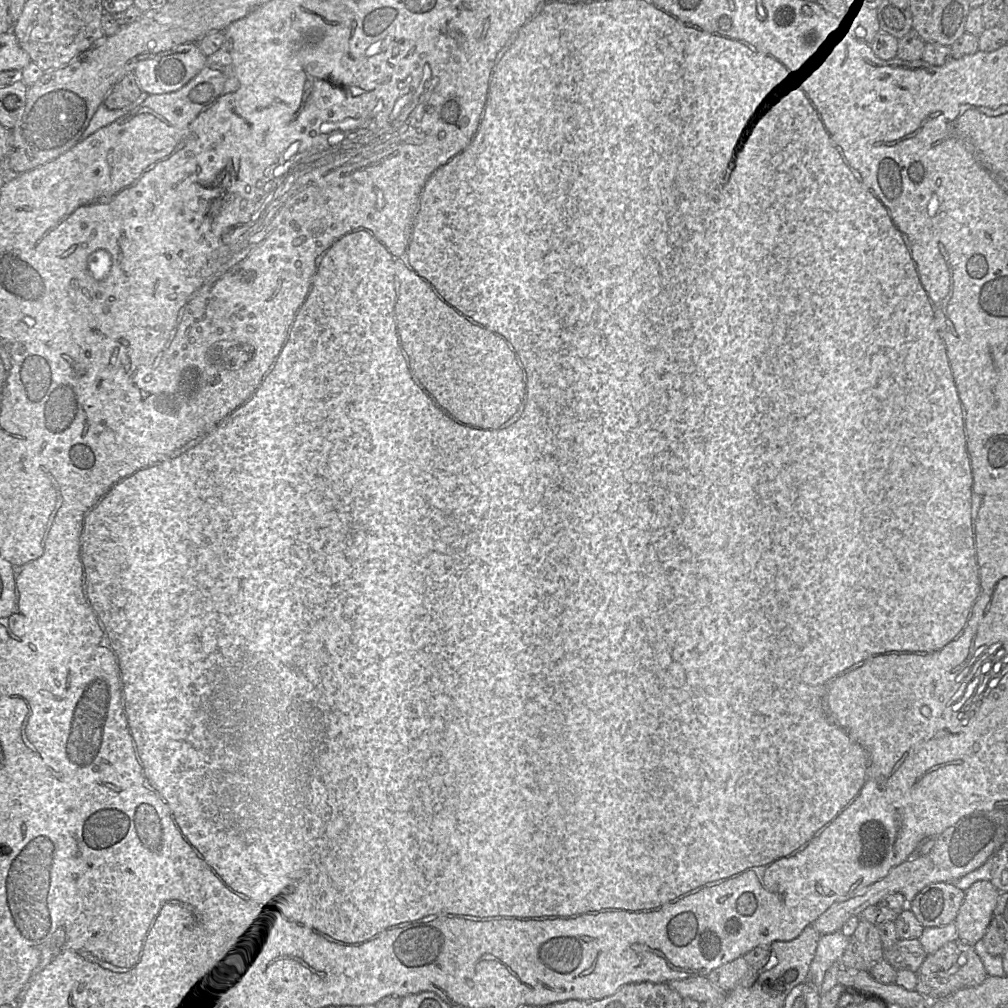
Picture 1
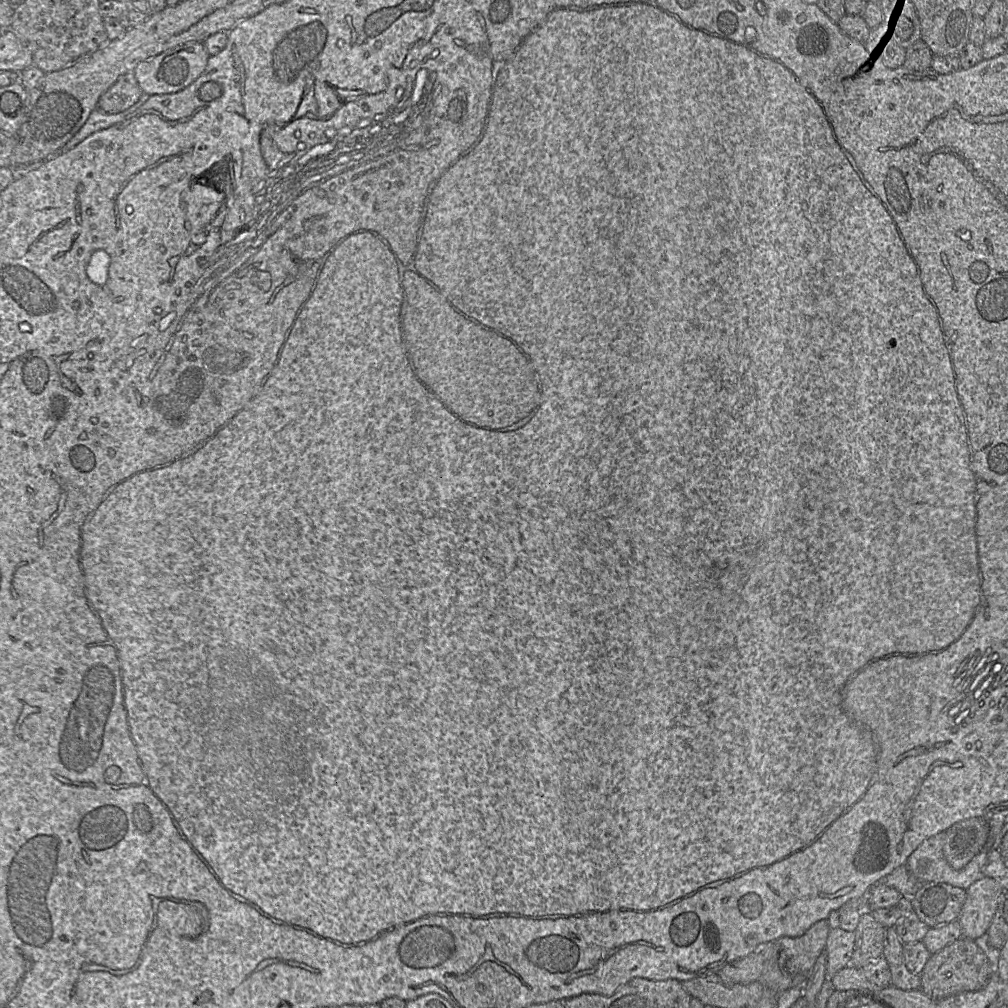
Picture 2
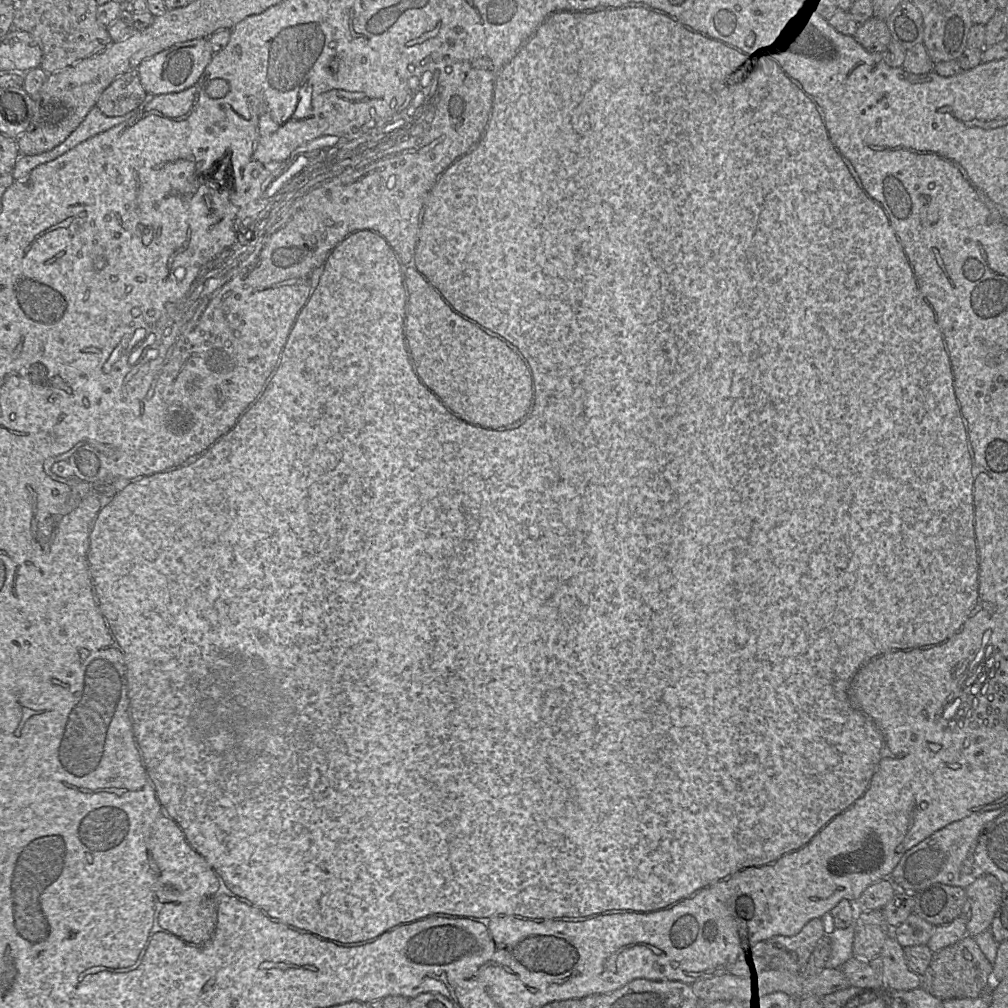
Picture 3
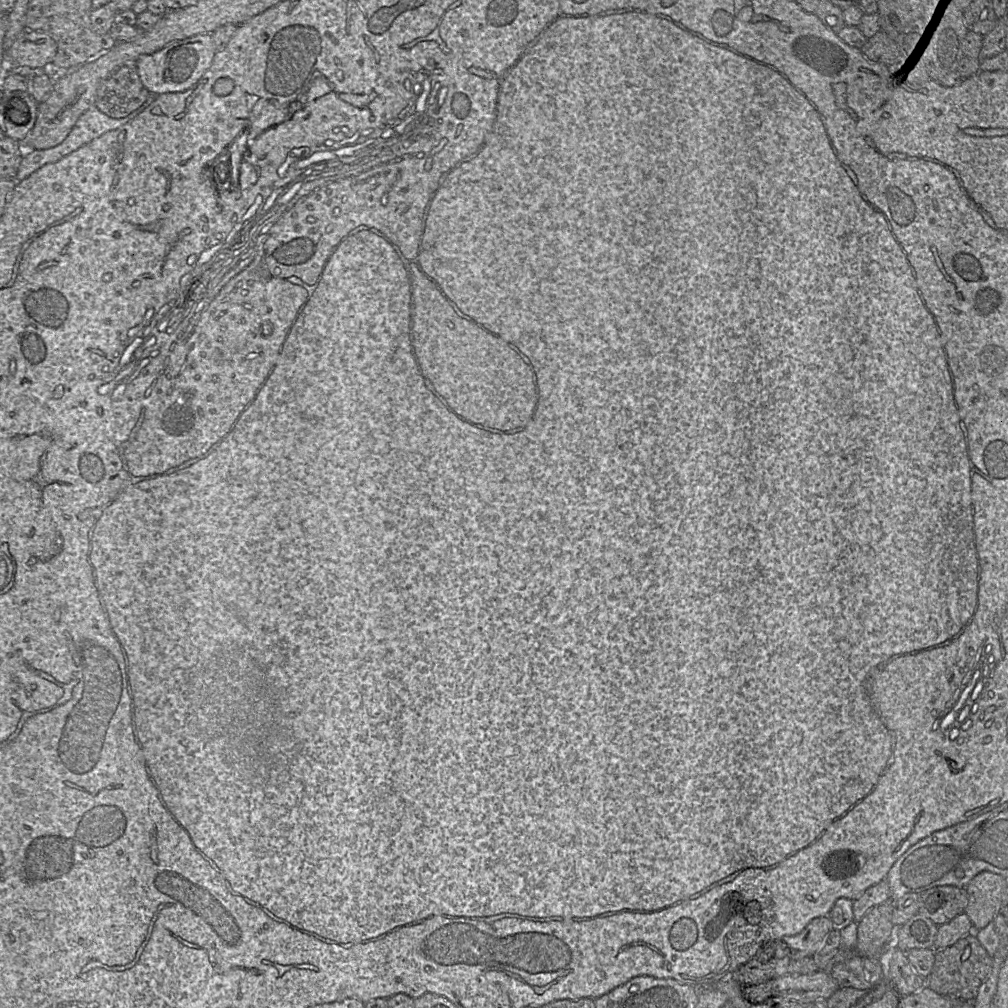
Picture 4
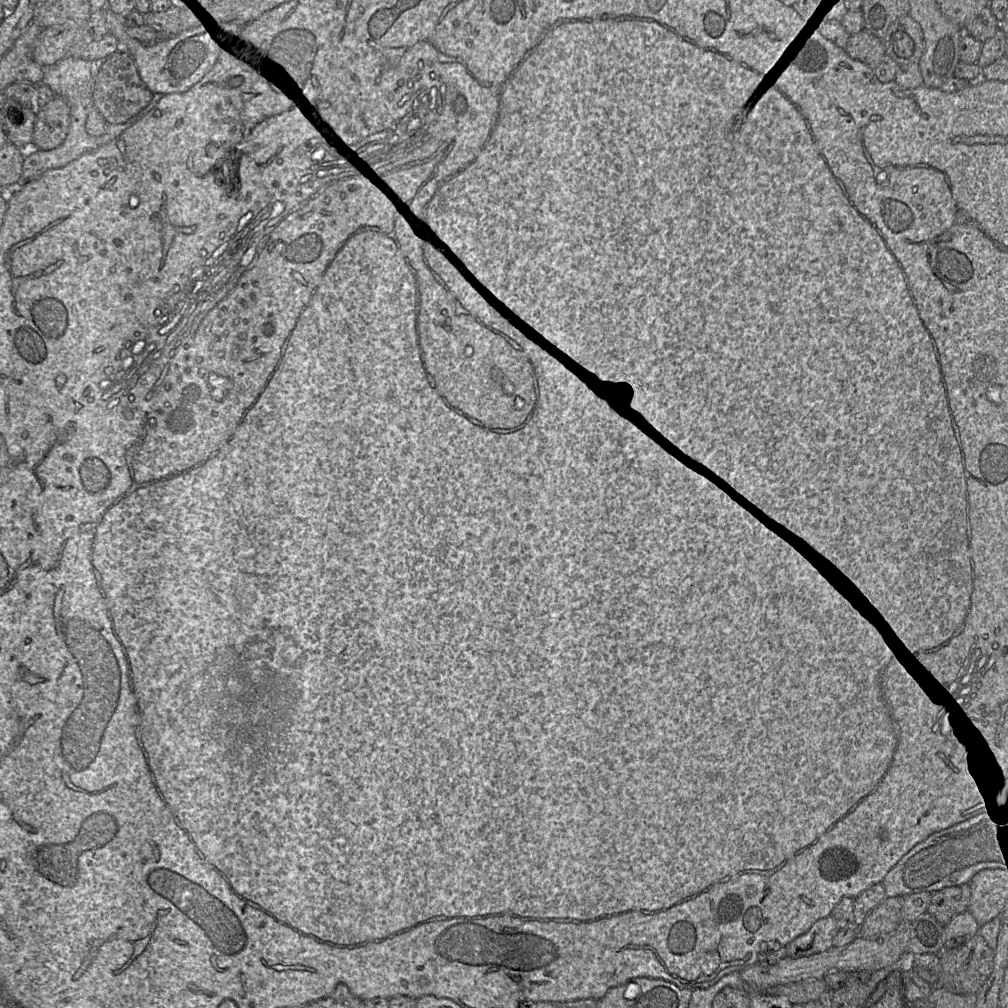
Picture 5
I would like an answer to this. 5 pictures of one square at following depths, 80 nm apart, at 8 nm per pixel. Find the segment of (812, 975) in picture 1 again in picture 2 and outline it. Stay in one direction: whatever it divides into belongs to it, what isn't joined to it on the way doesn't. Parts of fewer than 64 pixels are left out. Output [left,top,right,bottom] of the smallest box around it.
[825,927,854,980]

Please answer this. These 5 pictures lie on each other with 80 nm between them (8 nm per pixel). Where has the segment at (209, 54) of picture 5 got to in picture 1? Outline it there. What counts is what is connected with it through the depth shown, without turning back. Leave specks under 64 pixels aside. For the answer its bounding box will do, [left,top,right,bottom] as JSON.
[133,43,207,94]

